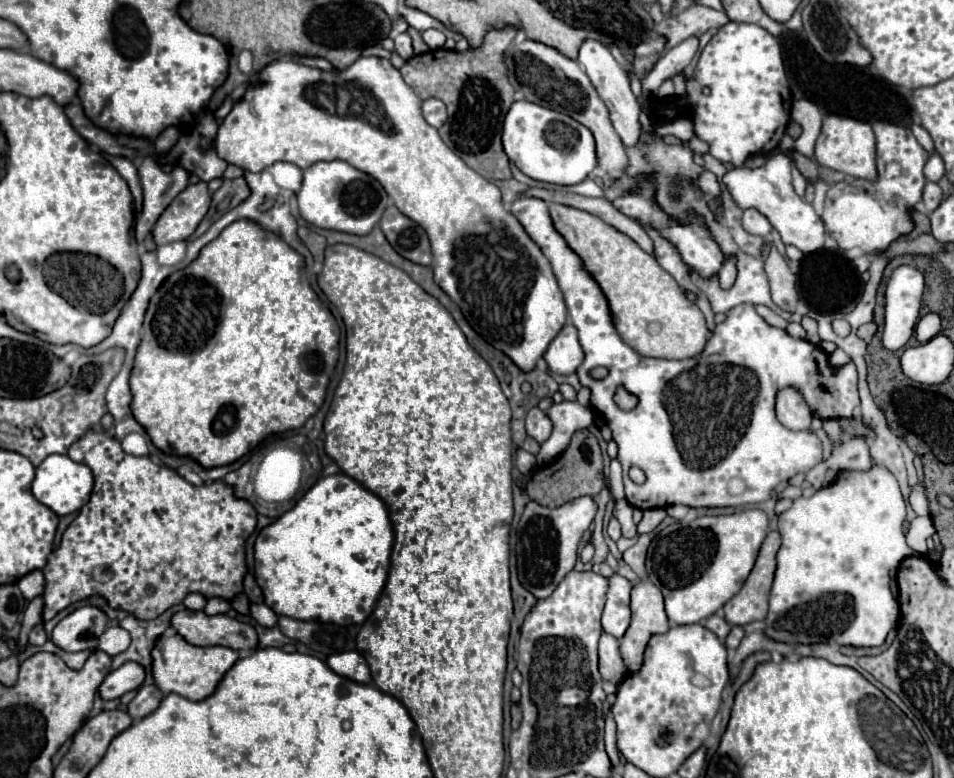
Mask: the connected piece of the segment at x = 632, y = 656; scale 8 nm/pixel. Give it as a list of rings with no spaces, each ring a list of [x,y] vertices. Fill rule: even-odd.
[[[642,580],[632,588],[632,622],[622,636],[620,654],[630,672],[636,672],[642,664],[644,648],[654,634],[664,634],[668,626],[668,616],[664,612],[664,600],[660,588],[650,580]]]

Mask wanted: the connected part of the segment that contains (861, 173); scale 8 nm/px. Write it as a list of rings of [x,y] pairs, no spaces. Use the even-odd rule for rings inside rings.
[[[826,116],[822,124],[822,132],[816,140],[814,158],[818,160],[818,164],[836,172],[850,174],[854,178],[862,178],[862,180],[878,178],[874,132],[870,124],[860,124],[860,120],[848,120],[846,116]]]

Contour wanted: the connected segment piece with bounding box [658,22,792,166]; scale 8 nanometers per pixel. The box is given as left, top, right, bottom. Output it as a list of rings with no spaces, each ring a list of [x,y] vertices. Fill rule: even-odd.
[[[728,22],[701,51],[694,76],[686,82],[686,96],[670,104],[660,104],[658,108],[678,110],[678,108],[688,108],[688,104],[696,104],[696,108],[692,108],[694,134],[710,144],[710,154],[720,162],[728,162],[736,166],[736,164],[744,164],[748,156],[770,154],[774,148],[778,148],[786,132],[786,124],[790,120],[790,108],[792,108],[792,96],[784,72],[782,52],[776,38],[756,24]],[[704,86],[710,88],[708,96],[702,94]]]

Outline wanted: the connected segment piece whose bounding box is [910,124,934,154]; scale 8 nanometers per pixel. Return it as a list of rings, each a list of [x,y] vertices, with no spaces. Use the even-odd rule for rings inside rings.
[[[914,124],[910,130],[912,130],[912,134],[916,136],[916,140],[918,140],[918,142],[920,142],[920,144],[930,152],[930,154],[934,154],[934,142],[932,142],[930,134],[928,134],[922,126],[918,126],[918,124]]]

